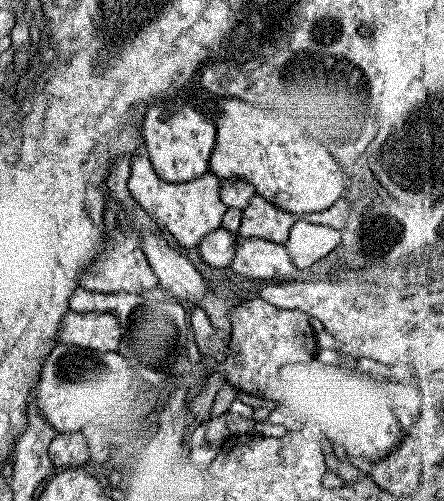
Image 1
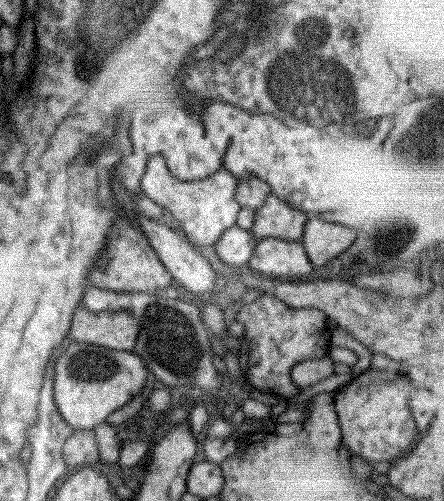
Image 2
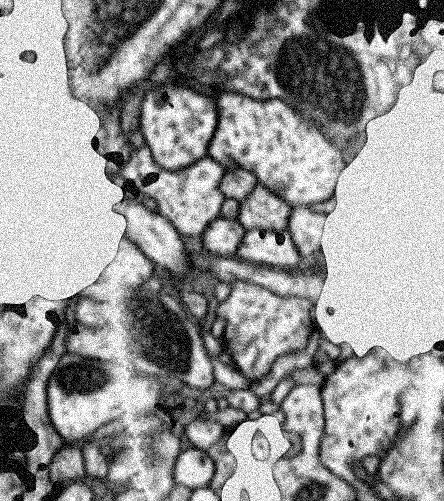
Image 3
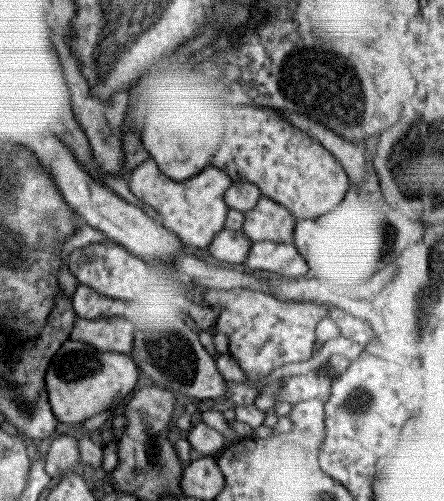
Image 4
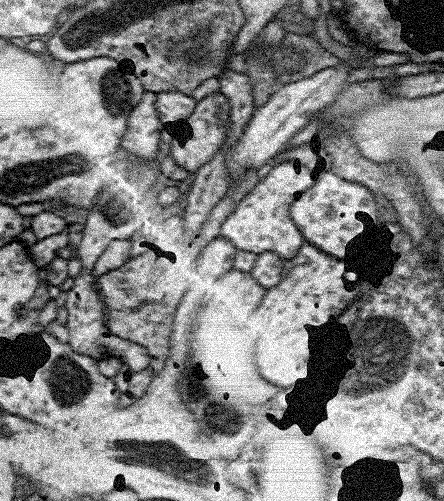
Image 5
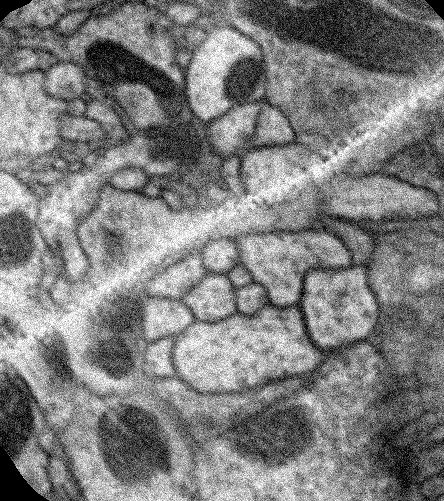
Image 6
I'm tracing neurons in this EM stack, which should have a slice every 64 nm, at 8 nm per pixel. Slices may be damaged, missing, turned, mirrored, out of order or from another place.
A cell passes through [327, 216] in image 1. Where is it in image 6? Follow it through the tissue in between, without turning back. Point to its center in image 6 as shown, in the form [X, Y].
[156, 361]

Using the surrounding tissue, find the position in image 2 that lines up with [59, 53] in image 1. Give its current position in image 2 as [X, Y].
[45, 55]

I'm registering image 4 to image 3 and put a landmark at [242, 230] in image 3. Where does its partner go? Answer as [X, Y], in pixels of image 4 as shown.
[245, 242]

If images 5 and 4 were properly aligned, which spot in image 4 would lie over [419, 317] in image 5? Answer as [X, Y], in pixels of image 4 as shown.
[278, 42]

